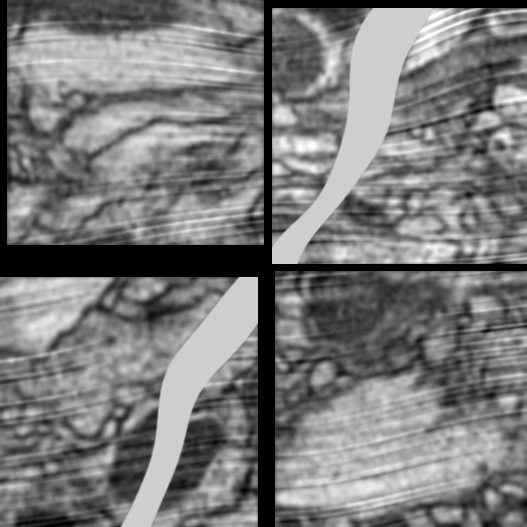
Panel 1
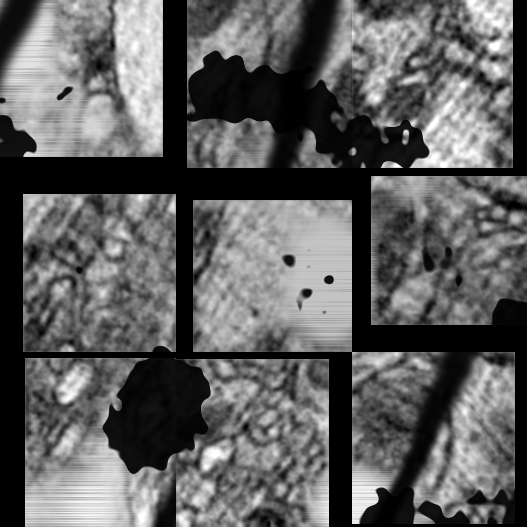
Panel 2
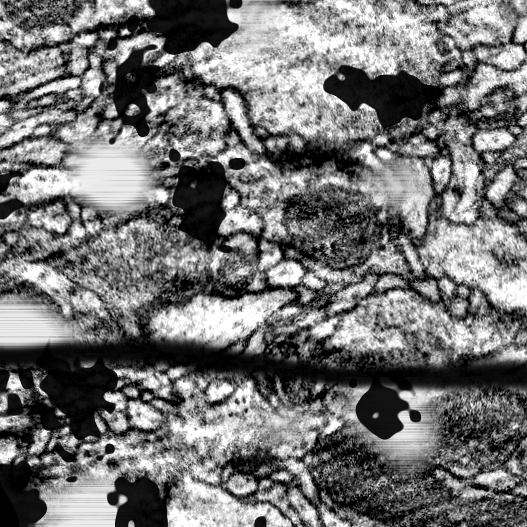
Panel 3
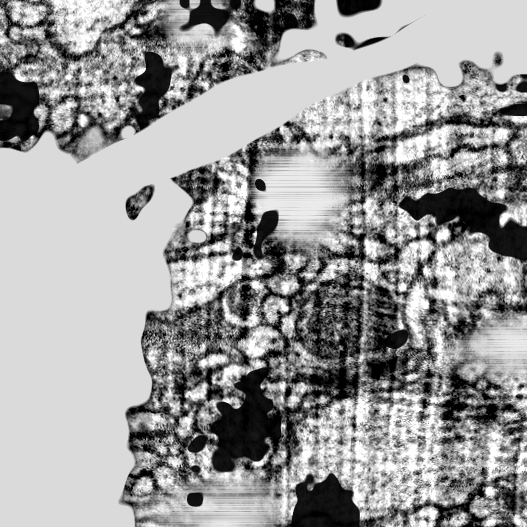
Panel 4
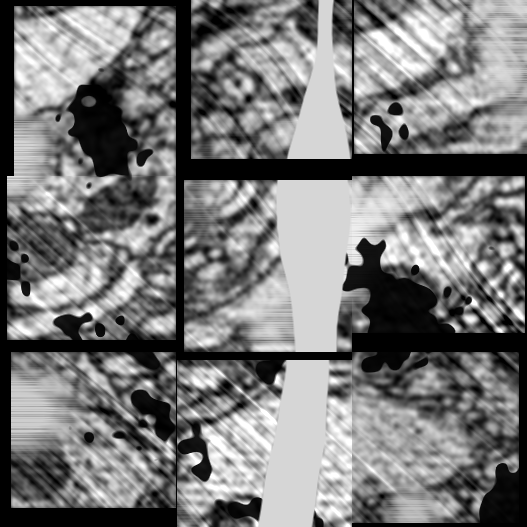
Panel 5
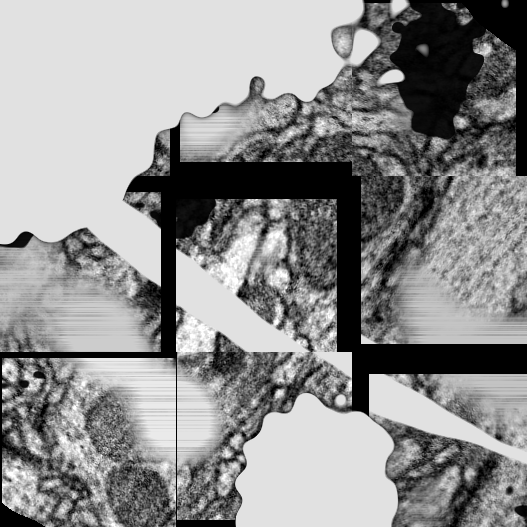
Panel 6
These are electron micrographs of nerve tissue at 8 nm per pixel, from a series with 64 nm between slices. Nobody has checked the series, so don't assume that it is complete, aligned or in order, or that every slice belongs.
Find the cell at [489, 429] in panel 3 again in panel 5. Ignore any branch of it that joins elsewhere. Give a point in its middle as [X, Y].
[377, 31]

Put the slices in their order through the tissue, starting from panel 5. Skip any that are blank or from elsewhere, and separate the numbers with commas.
5, 2, 1, 4, 3, 6

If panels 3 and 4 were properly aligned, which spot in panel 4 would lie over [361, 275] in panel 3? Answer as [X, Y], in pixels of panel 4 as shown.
[363, 266]

